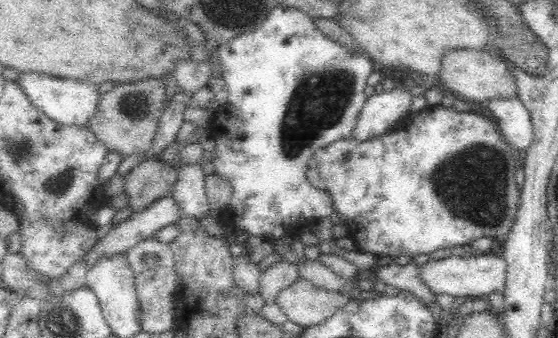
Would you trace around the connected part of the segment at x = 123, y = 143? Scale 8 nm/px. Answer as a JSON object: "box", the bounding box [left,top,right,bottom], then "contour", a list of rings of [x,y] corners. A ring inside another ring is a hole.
{"box":[89,78,169,158],"contour":[[[145,78],[131,83],[116,84],[113,88],[102,94],[97,103],[97,111],[93,113],[93,117],[89,119],[89,128],[97,136],[97,139],[106,145],[108,151],[116,151],[121,156],[127,158],[133,153],[141,153],[146,156],[145,151],[151,147],[153,137],[157,133],[157,123],[164,112],[163,99],[169,91],[163,80],[159,78]]]}

